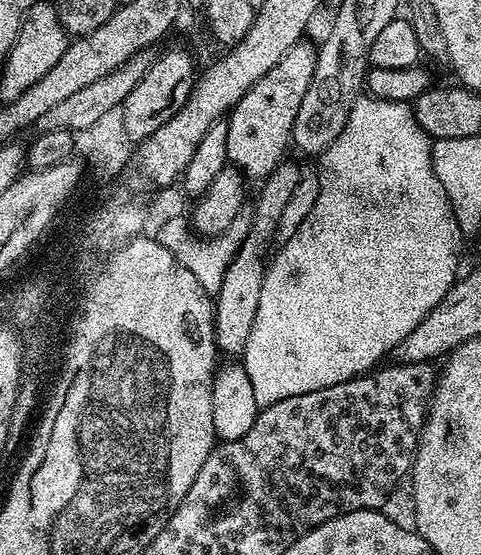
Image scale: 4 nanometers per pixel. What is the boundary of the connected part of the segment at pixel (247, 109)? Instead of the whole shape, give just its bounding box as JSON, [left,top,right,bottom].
[228,38,317,182]

